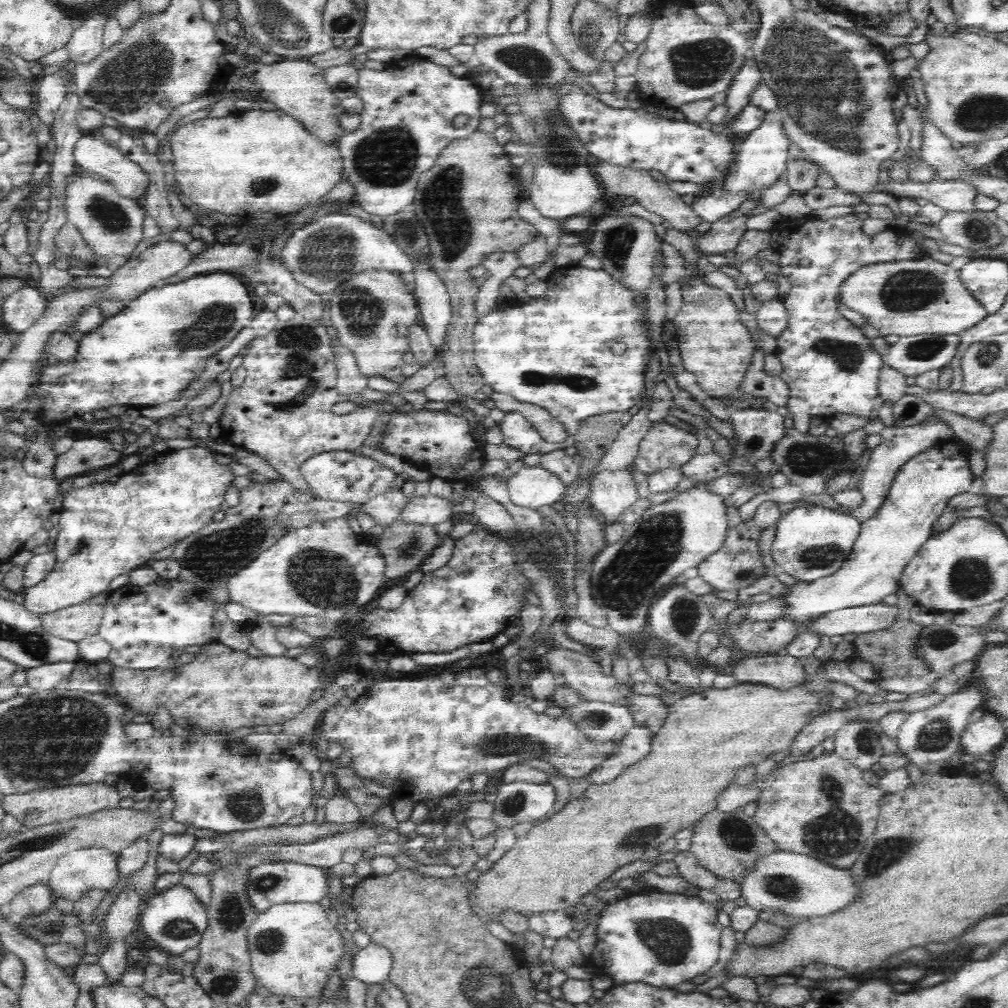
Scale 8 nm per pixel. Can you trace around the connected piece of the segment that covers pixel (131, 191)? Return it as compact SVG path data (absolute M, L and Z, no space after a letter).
M89 134L80 137L73 150L74 162L78 169L87 170L95 176L106 178L120 196L140 202L149 185L149 176L129 158L126 158L114 145L106 143L102 138L94 138Z

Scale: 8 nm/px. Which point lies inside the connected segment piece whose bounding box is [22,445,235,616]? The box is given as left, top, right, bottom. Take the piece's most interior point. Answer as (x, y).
(106, 529)

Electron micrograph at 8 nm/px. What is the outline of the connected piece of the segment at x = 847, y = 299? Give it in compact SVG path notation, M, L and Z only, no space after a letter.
M930 256L864 266L848 276L840 289L842 302L862 315L882 336L959 336L989 316L986 307L962 284L959 271Z

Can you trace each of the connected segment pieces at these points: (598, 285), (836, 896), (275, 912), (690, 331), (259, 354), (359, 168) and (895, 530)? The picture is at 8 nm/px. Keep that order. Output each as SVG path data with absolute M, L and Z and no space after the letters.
M569 265L568 270L553 270L552 273L546 278L547 289L544 294L537 299L531 299L528 302L520 302L520 306L508 306L500 311L492 311L482 318L479 318L478 323L475 325L475 332L473 335L473 354L475 360L475 366L478 368L480 375L482 375L484 385L490 386L494 392L501 394L508 394L521 403L532 404L539 408L544 408L550 413L552 418L555 418L562 426L565 427L565 433L567 437L564 441L559 443L548 442L542 439L540 431L530 423L522 413L518 411L505 412L502 422L500 422L500 428L502 436L504 436L504 445L511 446L527 454L548 454L548 452L565 449L566 447L575 444L575 436L578 432L580 425L584 419L591 416L598 416L606 414L607 412L624 413L637 405L644 394L645 378L644 368L646 368L646 360L648 360L648 329L644 326L645 316L643 314L643 308L639 306L637 298L616 282L613 278L610 278L604 270L588 269L581 265Z
M779 850L759 857L754 862L754 868L744 872L738 883L744 902L758 912L784 911L803 919L804 916L826 916L828 912L836 912L836 908L844 908L844 904L848 904L856 896L857 890L853 886L849 870L838 871L804 853Z
M320 901L276 904L259 913L247 930L247 946L256 982L278 995L292 997L312 997L324 989L346 953L344 939L328 921Z
M699 275L682 283L682 308L673 324L682 355L682 366L696 377L706 394L728 401L734 411L751 409L756 396L743 390L744 376L752 363L754 344L740 323L740 314L730 295L701 282Z
M295 313L288 321L277 322L276 329L267 336L252 340L243 353L247 376L243 383L232 388L226 408L222 412L221 437L244 450L250 450L264 459L276 474L280 474L288 481L301 498L320 500L301 474L301 467L306 460L317 456L321 452L348 451L354 452L362 448L364 440L368 438L372 424L385 412L380 404L356 407L354 411L339 415L334 413L333 407L338 403L337 365L330 345L330 330L314 320Z
M403 57L382 72L365 67L358 68L356 94L362 99L361 124L358 130L344 135L339 143L343 160L343 178L356 187L355 202L368 216L388 218L402 212L410 205L420 176L433 164L441 150L454 140L468 138L478 131L480 106L483 105L478 81L468 76L456 77L448 67L426 61L424 58L410 61Z
M953 437L908 460L892 480L878 514L862 523L852 552L841 567L830 576L812 582L786 585L786 594L777 597L784 605L783 619L795 624L814 624L824 614L879 604L888 594L898 592L906 564L931 537L934 523L948 508L947 502L956 495L971 492L974 475L970 470L969 451L966 444Z

